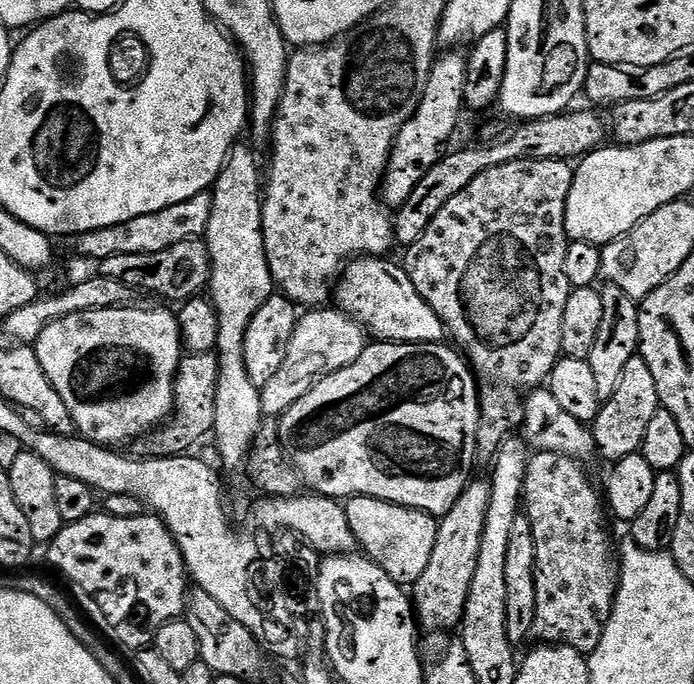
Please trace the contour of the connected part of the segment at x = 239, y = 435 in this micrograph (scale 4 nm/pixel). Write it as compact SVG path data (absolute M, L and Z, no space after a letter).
M244 142L232 145L228 161L222 166L210 191L210 222L202 239L208 245L212 263L212 277L208 280L206 292L218 314L218 340L214 353L218 362L214 437L221 462L228 468L243 469L265 419L260 389L250 382L250 374L246 374L246 326L250 326L250 318L262 310L262 302L274 295L262 230L262 164L256 161L255 154Z

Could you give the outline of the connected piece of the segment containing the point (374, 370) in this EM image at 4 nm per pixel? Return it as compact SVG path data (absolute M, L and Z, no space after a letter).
M372 342L358 354L350 366L322 378L290 410L286 410L279 417L280 445L288 459L292 461L305 489L311 490L317 496L331 496L333 500L347 501L349 496L369 496L386 502L394 502L398 506L406 506L414 510L429 512L431 516L445 516L458 502L462 490L467 486L473 475L472 463L477 463L476 455L476 431L478 430L478 418L480 417L480 394L478 381L465 357L455 347L447 348L447 343L439 344L393 344L391 342Z

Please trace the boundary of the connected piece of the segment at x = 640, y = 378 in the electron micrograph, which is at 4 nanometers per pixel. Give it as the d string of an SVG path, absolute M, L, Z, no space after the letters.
M639 355L630 358L630 362L626 362L626 370L622 370L622 382L618 382L618 390L614 390L611 398L601 403L598 418L590 425L599 455L604 455L608 462L637 455L642 438L646 438L646 429L659 408L658 386L654 386L654 374L650 374L650 366L646 366Z

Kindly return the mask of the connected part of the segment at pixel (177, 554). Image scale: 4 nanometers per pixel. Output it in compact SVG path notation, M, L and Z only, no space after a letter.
M107 514L87 516L82 518L82 522L65 524L47 545L46 551L49 562L68 579L71 599L81 613L91 621L101 637L107 638L113 645L121 644L116 645L121 649L149 647L156 639L157 628L183 617L190 595L188 567L182 558L182 550L178 550L178 542L155 514L134 518L114 518Z

